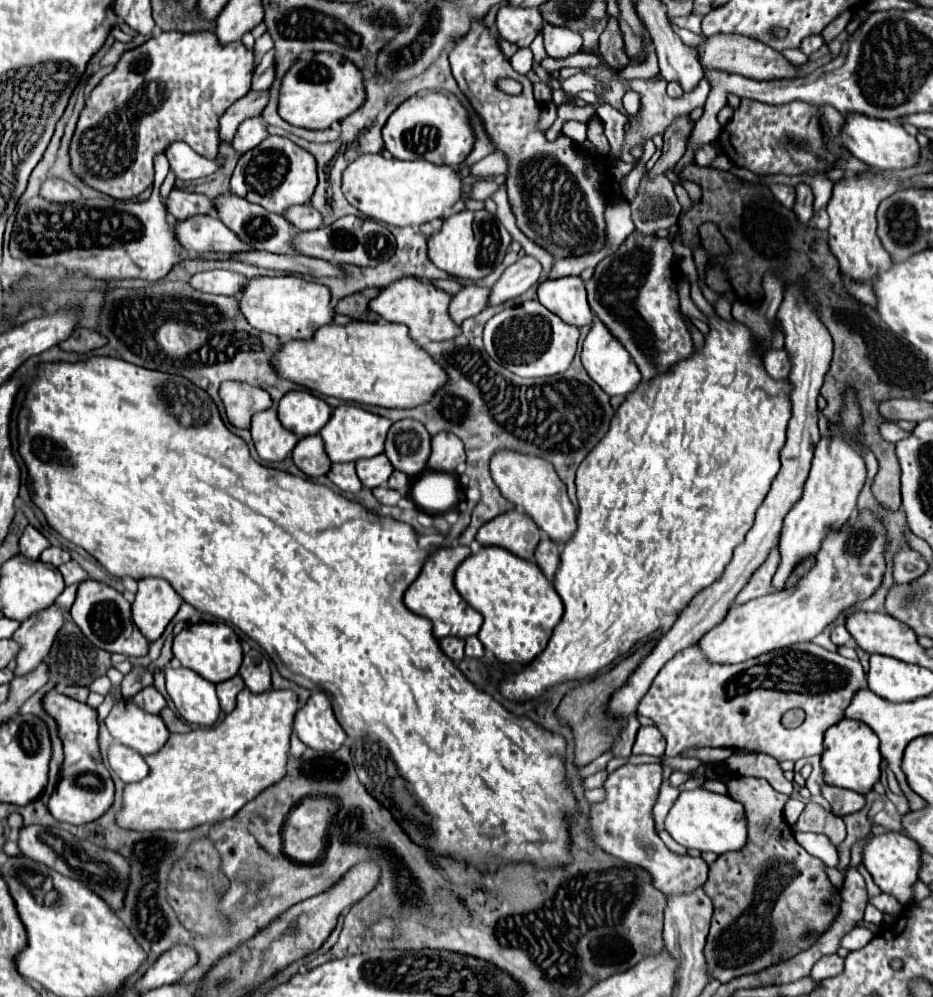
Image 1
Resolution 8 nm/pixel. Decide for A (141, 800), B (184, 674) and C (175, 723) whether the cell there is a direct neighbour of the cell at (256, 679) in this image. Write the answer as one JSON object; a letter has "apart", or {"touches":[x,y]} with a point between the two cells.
{"A":{"touches":[256,693]},"B":"apart","C":"apart"}

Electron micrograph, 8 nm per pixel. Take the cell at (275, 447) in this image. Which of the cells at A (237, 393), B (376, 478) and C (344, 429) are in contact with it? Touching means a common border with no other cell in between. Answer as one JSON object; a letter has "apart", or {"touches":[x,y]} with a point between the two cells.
{"A":{"touches":[258,411]},"B":"apart","C":"apart"}

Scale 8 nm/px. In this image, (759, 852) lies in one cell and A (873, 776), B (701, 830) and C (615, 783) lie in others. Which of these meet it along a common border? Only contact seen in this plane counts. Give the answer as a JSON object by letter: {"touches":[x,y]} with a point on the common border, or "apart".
{"A":"apart","B":{"touches":[746,824]},"C":{"touches":[707,875]}}

